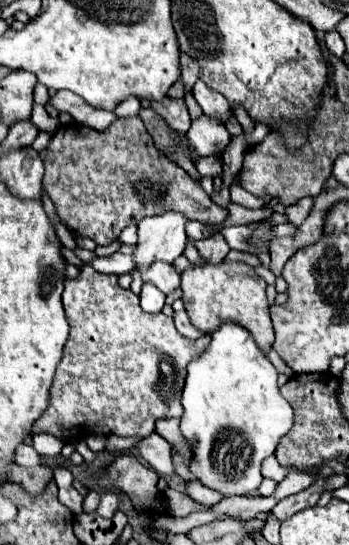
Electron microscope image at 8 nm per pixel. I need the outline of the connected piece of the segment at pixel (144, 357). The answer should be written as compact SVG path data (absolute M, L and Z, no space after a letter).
M88 264L82 266L80 274L70 280L66 278L64 280L64 292L62 292L62 304L64 304L64 310L66 310L66 318L68 318L68 324L70 324L70 336L68 336L68 342L64 346L64 356L56 368L56 376L54 376L54 382L52 382L52 390L50 390L50 406L48 410L42 414L42 418L38 418L32 426L32 434L40 434L40 432L48 432L48 434L54 434L56 438L60 438L62 442L72 442L72 436L74 434L102 434L102 436L110 436L110 434L116 434L116 436L150 436L150 432L154 432L154 422L158 418L180 418L182 416L182 404L180 404L180 390L182 390L182 384L184 384L184 378L186 378L186 366L196 358L200 356L202 348L196 340L186 340L182 334L178 334L178 330L174 328L174 322L172 318L164 316L162 312L160 314L148 314L140 308L140 302L138 302L138 296L132 292L132 290L124 290L118 286L118 276L110 276L110 274L100 274L100 272L94 272L94 268L90 268Z

